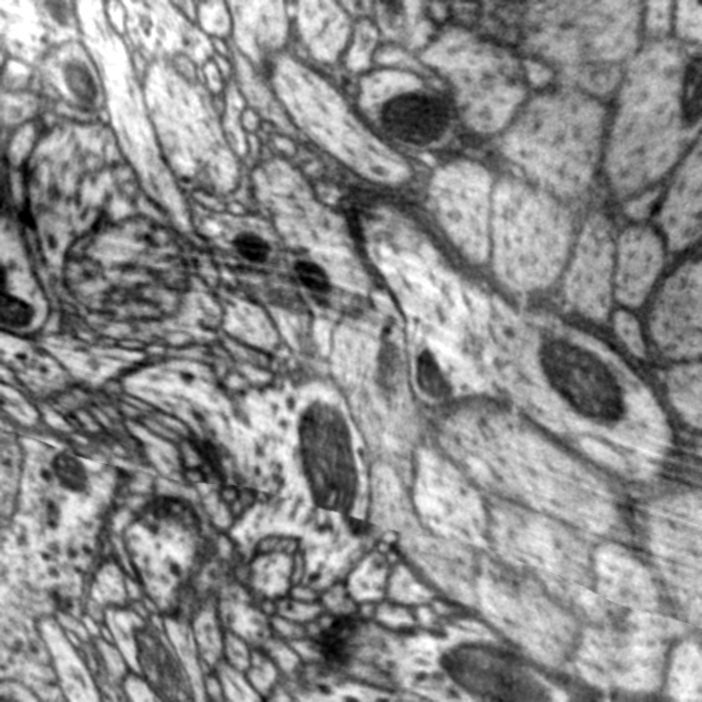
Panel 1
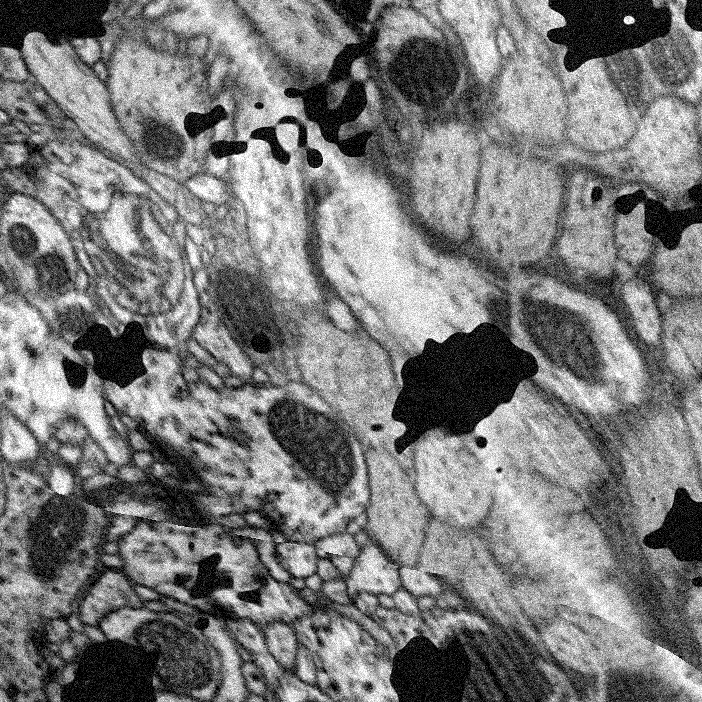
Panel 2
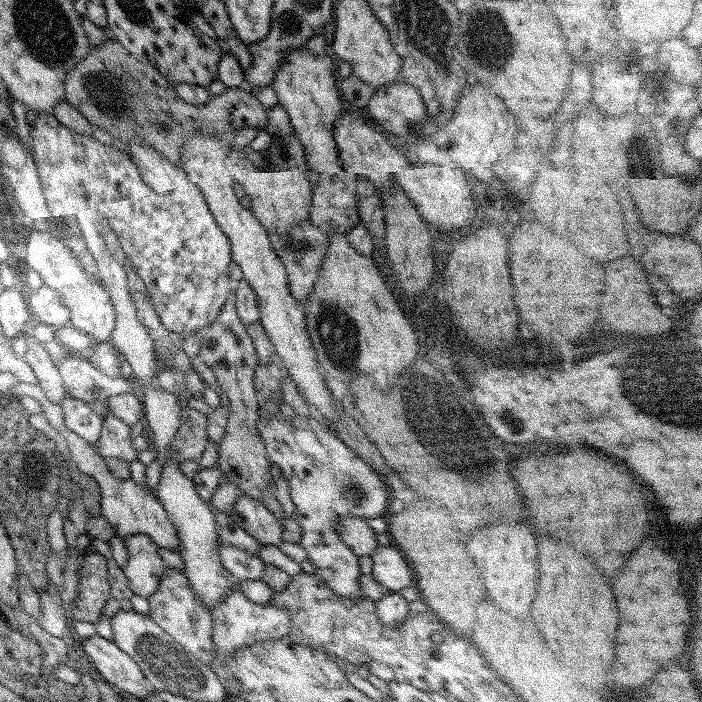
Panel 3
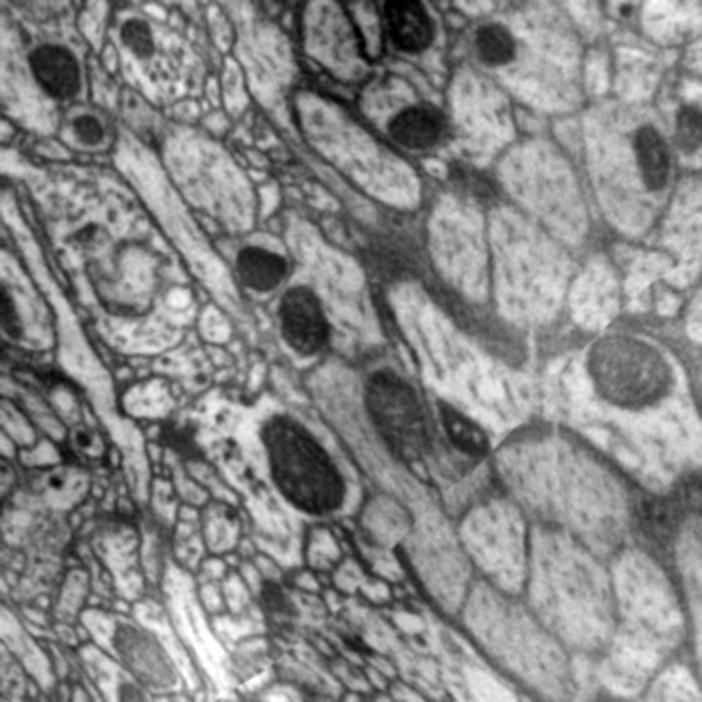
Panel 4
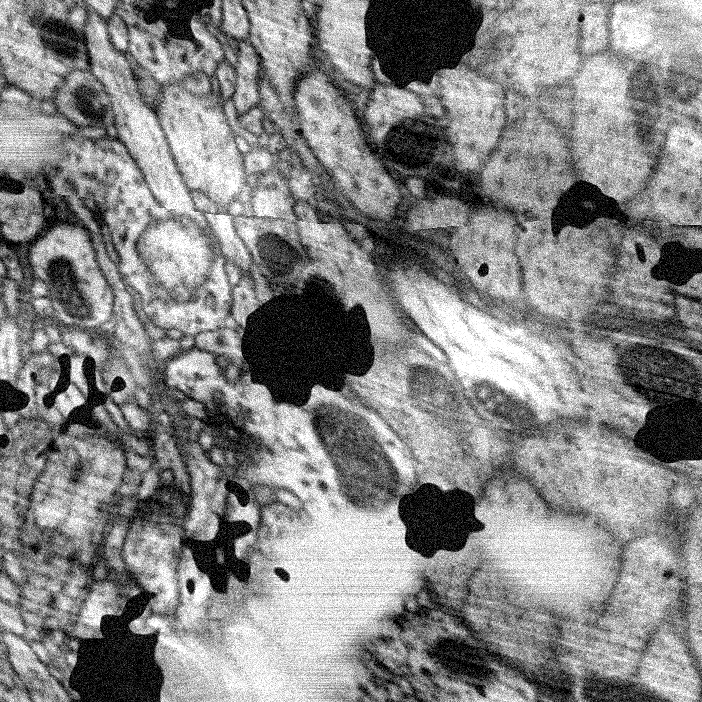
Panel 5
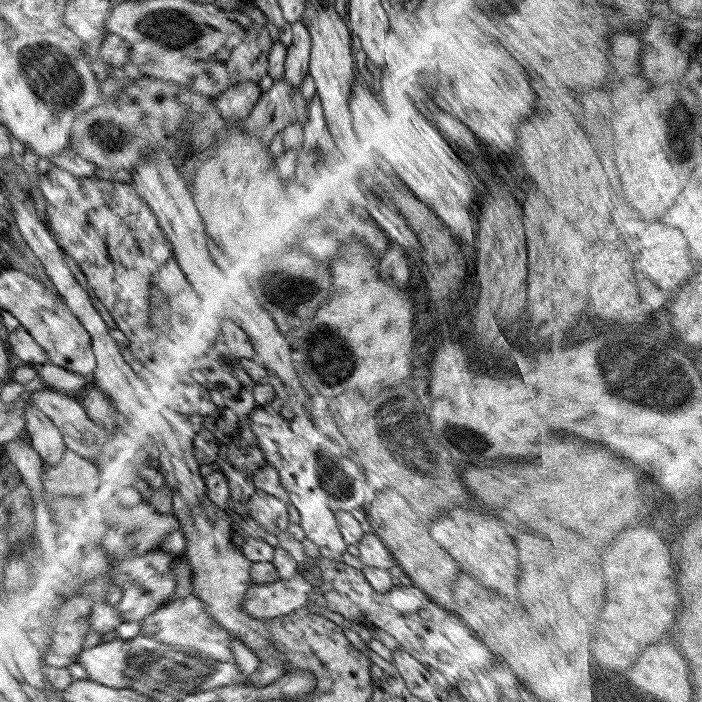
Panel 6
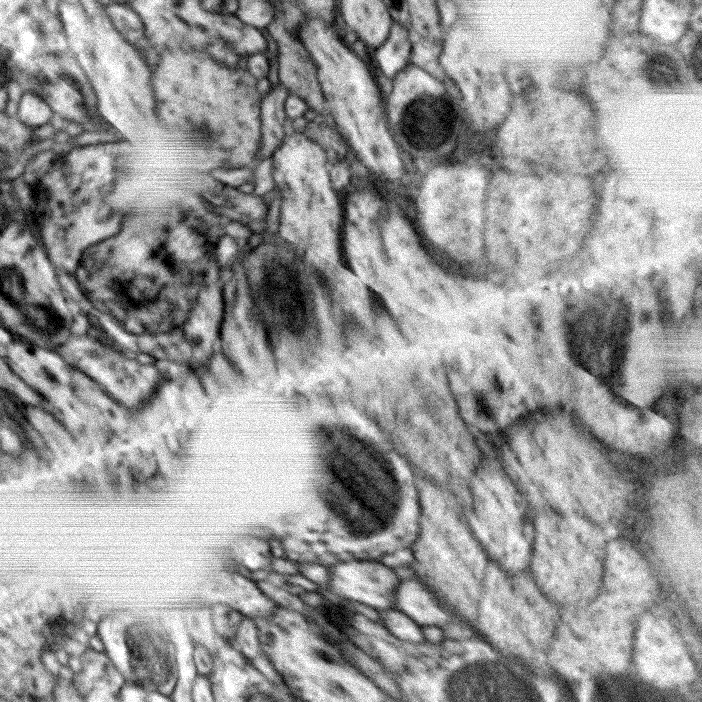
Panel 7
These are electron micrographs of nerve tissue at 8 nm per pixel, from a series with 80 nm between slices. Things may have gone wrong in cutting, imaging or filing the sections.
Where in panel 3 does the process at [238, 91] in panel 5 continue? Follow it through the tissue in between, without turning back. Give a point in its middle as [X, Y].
[303, 10]

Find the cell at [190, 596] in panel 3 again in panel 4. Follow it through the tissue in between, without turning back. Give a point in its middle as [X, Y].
[154, 618]

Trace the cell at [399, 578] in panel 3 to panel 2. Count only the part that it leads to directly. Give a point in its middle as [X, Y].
[416, 579]

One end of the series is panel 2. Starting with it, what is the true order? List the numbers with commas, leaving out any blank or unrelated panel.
2, 7, 1, 5, 4, 6, 3

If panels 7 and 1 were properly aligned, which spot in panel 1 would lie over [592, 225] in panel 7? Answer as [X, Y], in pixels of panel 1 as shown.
[568, 257]

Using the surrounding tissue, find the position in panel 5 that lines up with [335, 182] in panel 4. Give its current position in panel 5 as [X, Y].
[320, 184]

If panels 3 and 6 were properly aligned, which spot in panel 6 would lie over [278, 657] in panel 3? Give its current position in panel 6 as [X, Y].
[293, 625]

